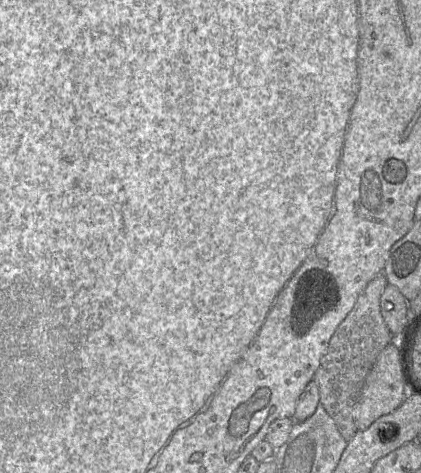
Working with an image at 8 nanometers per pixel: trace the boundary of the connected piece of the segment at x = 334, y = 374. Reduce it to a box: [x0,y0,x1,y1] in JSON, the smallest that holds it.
[312,273,394,442]

